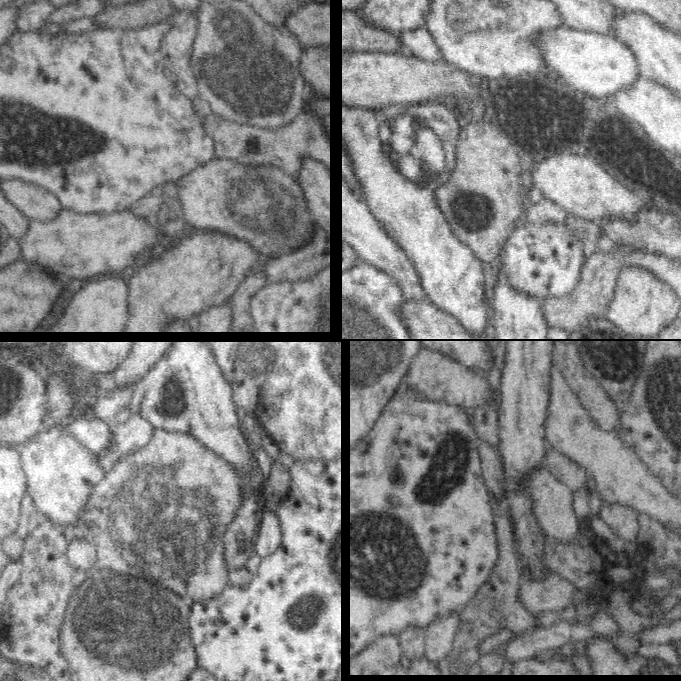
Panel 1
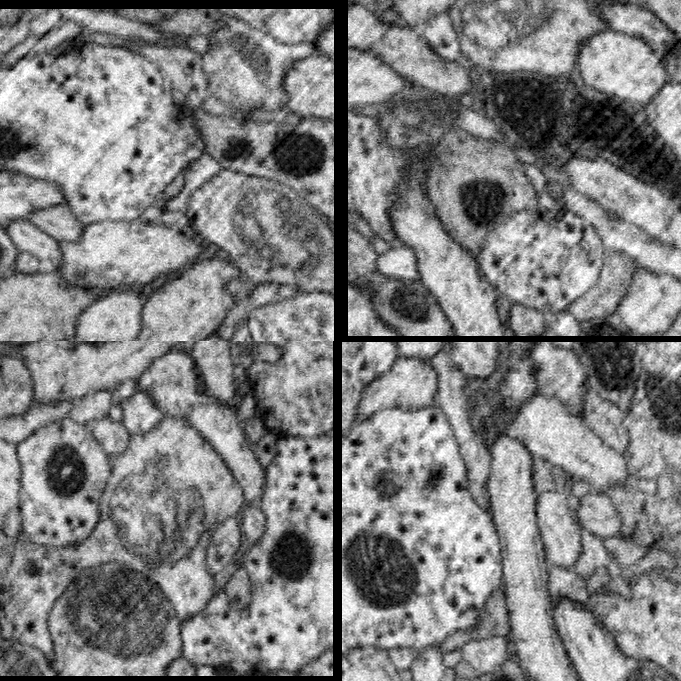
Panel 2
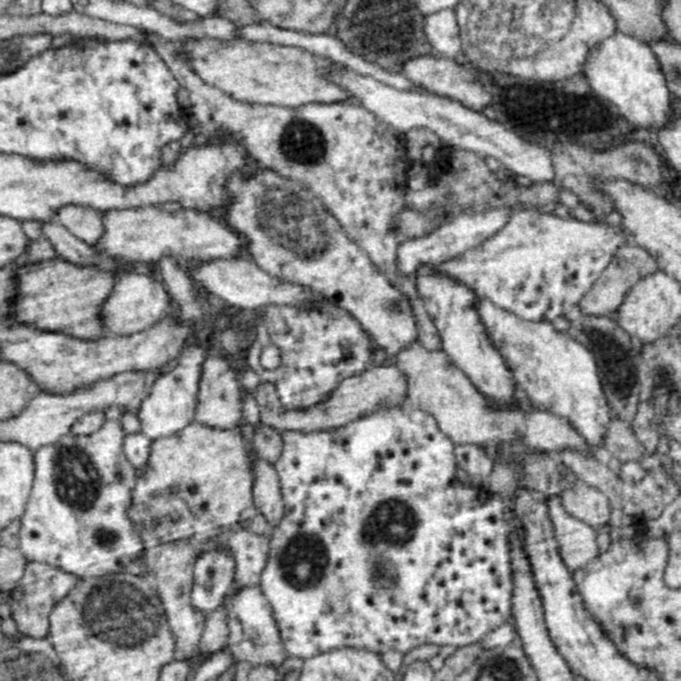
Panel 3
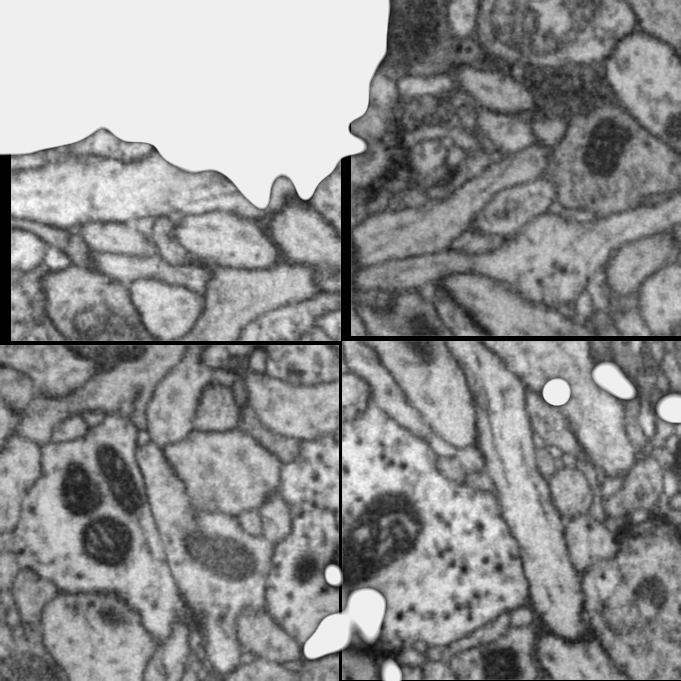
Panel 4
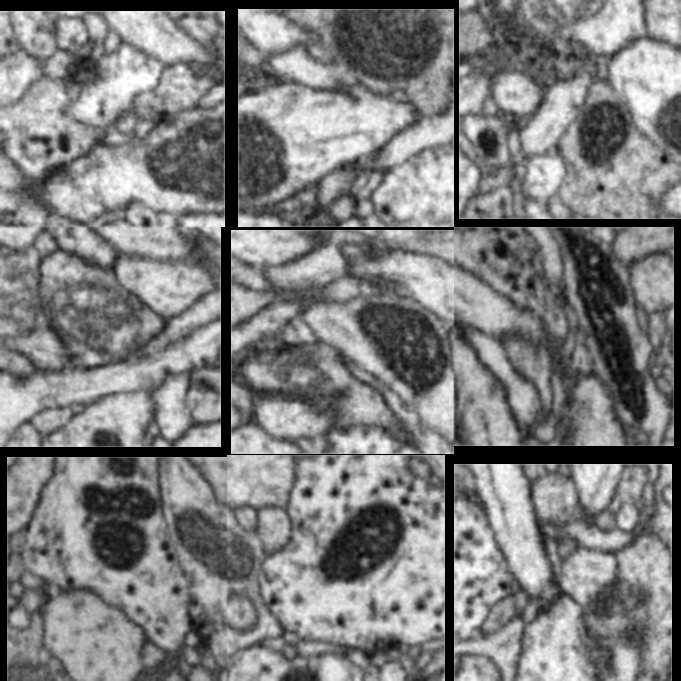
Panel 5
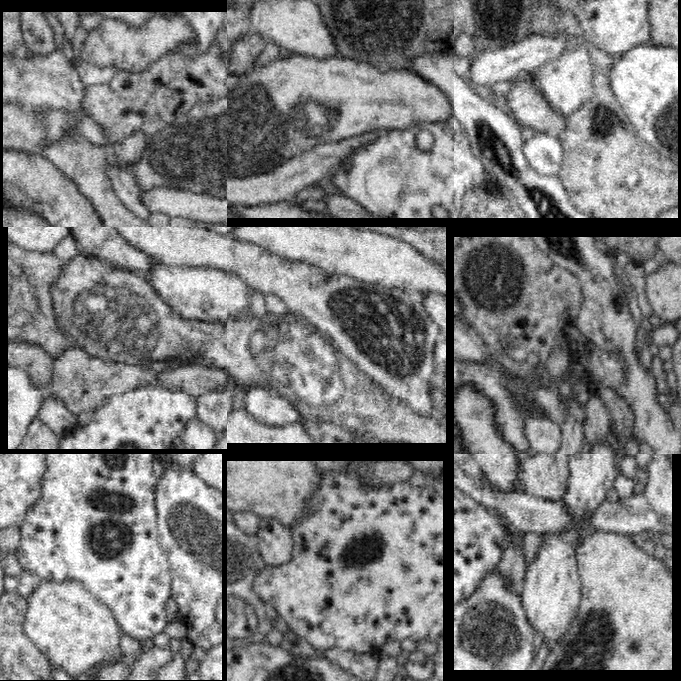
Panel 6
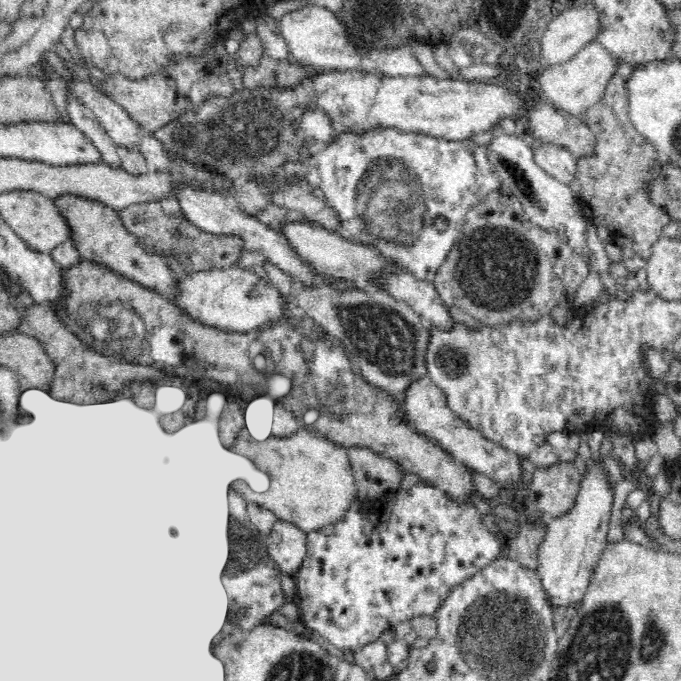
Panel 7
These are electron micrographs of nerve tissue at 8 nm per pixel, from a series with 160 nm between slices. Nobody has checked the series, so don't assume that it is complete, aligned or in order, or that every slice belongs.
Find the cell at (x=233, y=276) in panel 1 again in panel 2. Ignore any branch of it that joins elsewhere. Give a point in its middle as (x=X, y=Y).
(x=63, y=365)

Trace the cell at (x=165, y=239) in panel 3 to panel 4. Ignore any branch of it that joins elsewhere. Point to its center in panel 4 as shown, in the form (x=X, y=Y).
(x=243, y=281)

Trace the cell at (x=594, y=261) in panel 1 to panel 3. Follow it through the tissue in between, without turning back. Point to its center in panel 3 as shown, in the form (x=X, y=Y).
(x=633, y=262)

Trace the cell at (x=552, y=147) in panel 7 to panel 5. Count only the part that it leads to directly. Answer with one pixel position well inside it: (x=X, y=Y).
(x=545, y=172)

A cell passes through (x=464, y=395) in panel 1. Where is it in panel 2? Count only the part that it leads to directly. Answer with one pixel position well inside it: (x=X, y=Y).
(x=410, y=384)

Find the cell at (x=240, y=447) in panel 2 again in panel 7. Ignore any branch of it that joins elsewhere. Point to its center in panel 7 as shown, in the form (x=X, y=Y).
(x=287, y=546)

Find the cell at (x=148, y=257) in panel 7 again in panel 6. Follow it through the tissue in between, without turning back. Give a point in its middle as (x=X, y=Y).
(x=28, y=179)

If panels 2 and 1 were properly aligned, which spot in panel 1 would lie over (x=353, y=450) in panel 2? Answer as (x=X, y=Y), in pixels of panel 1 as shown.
(x=361, y=442)

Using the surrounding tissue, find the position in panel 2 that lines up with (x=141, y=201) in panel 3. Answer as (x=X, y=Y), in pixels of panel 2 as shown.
(x=134, y=210)

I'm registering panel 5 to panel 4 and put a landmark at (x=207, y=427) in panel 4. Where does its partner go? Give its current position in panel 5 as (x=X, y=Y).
(x=202, y=416)

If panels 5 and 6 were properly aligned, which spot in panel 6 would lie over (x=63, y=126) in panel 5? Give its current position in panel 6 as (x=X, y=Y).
(x=68, y=127)

